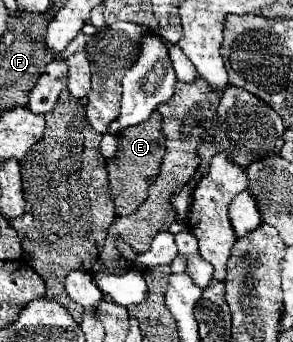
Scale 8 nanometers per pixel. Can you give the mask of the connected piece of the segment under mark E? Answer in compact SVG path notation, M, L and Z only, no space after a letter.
M155 110L147 122L129 126L127 130L119 132L119 152L117 158L107 160L109 172L109 186L113 192L115 214L129 216L133 214L147 198L147 190L157 178L161 158L165 154L165 138L161 134L161 114Z

